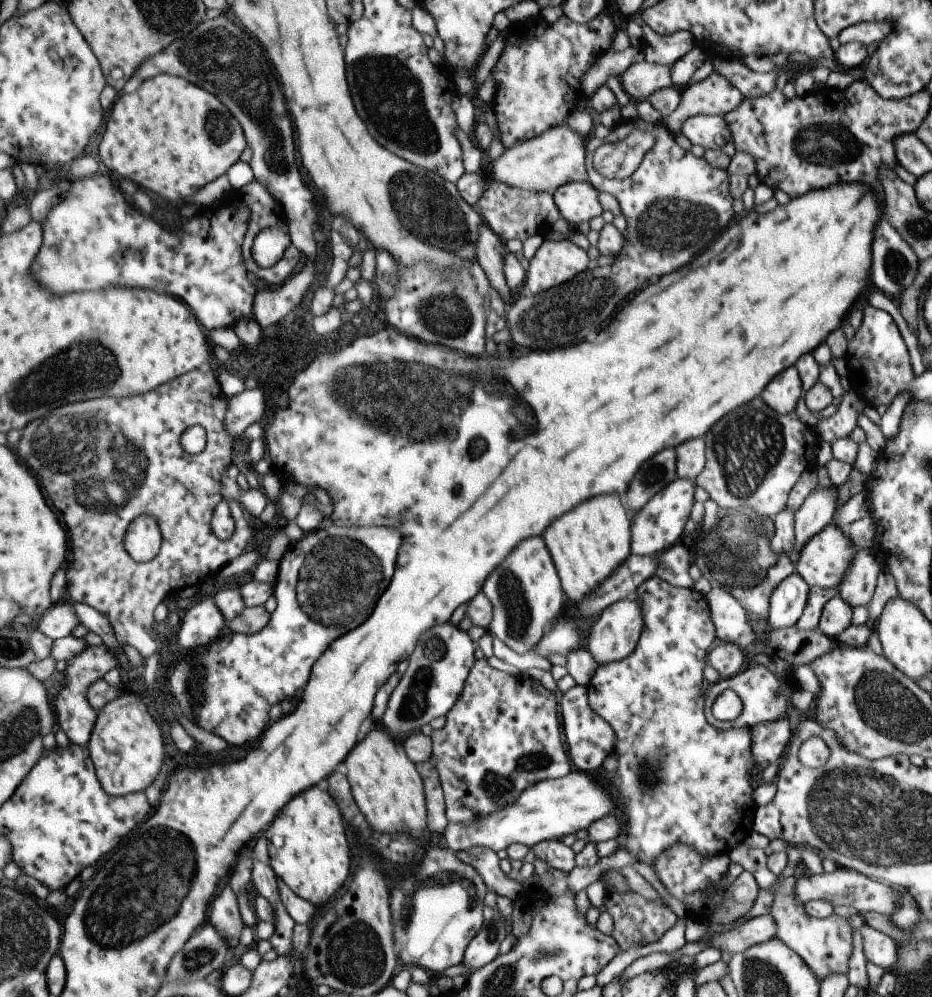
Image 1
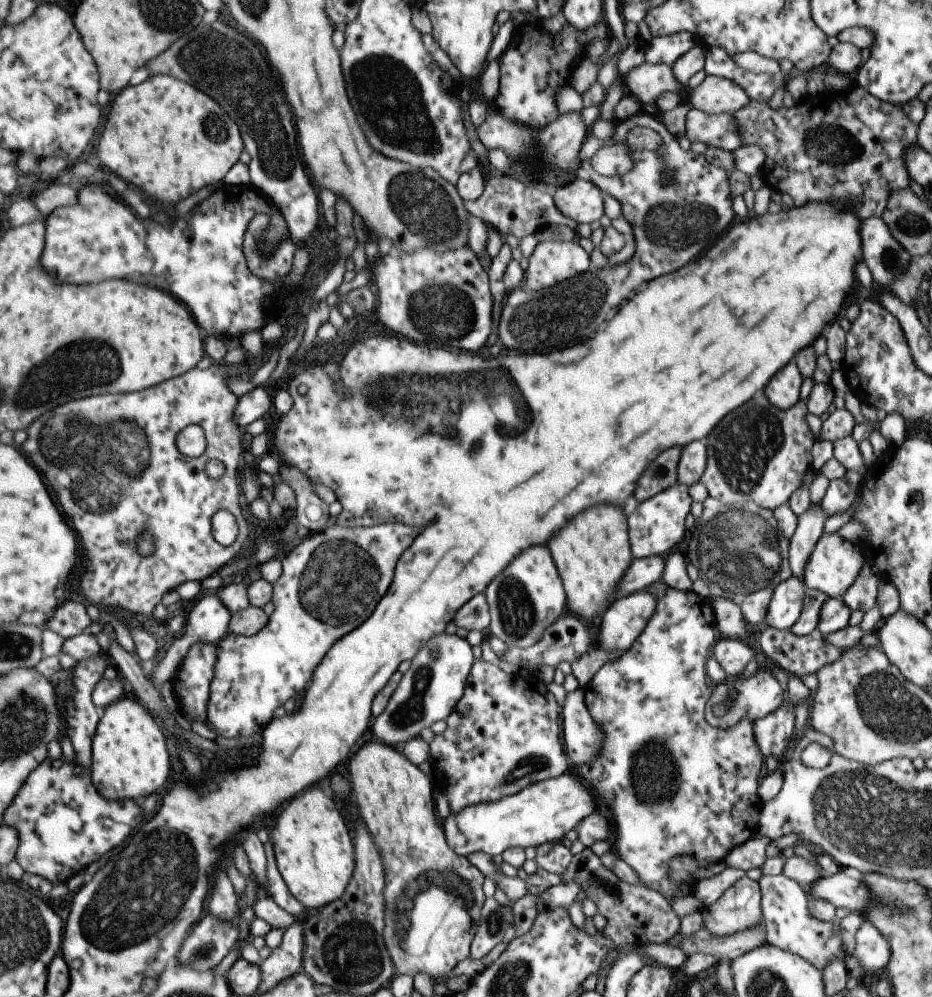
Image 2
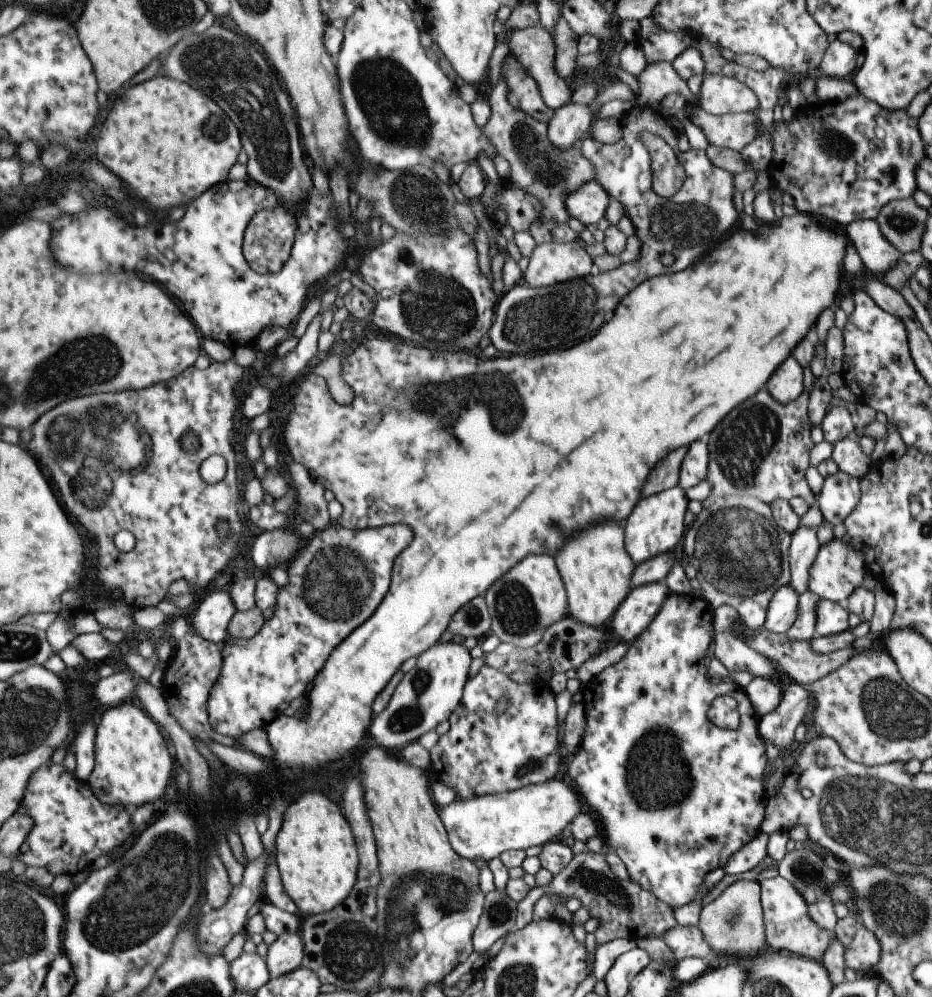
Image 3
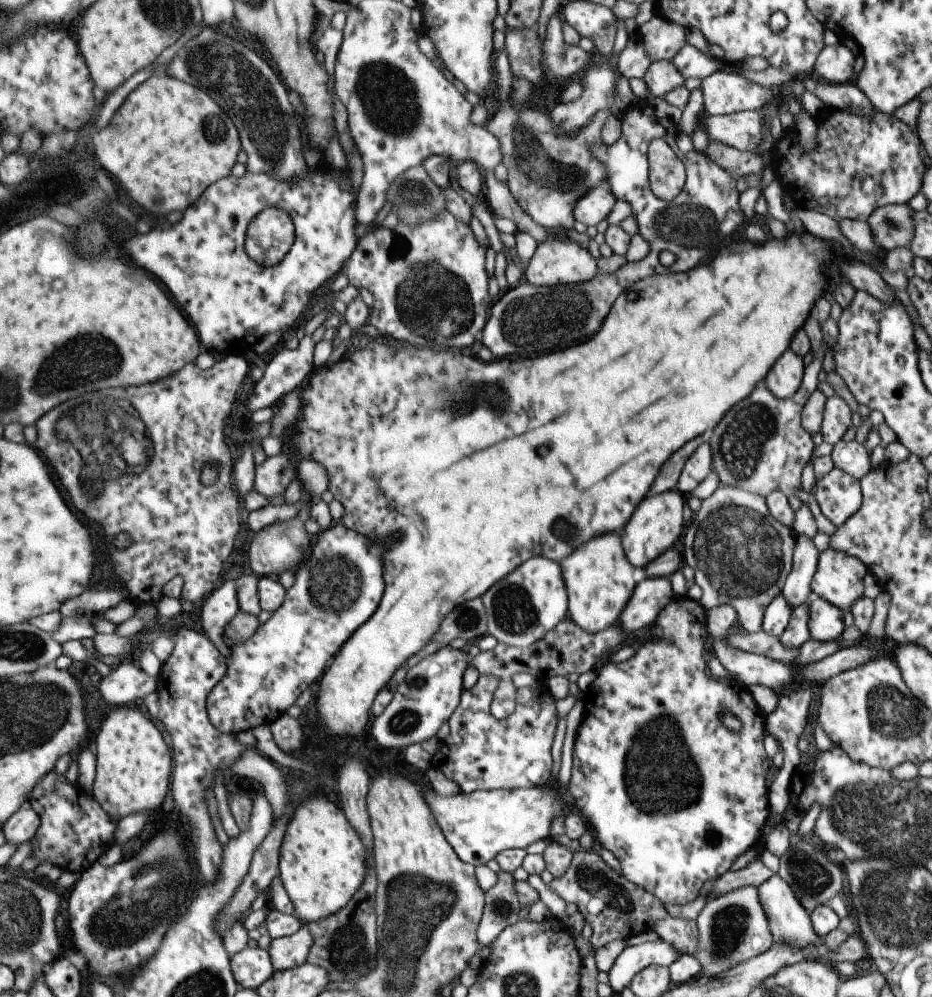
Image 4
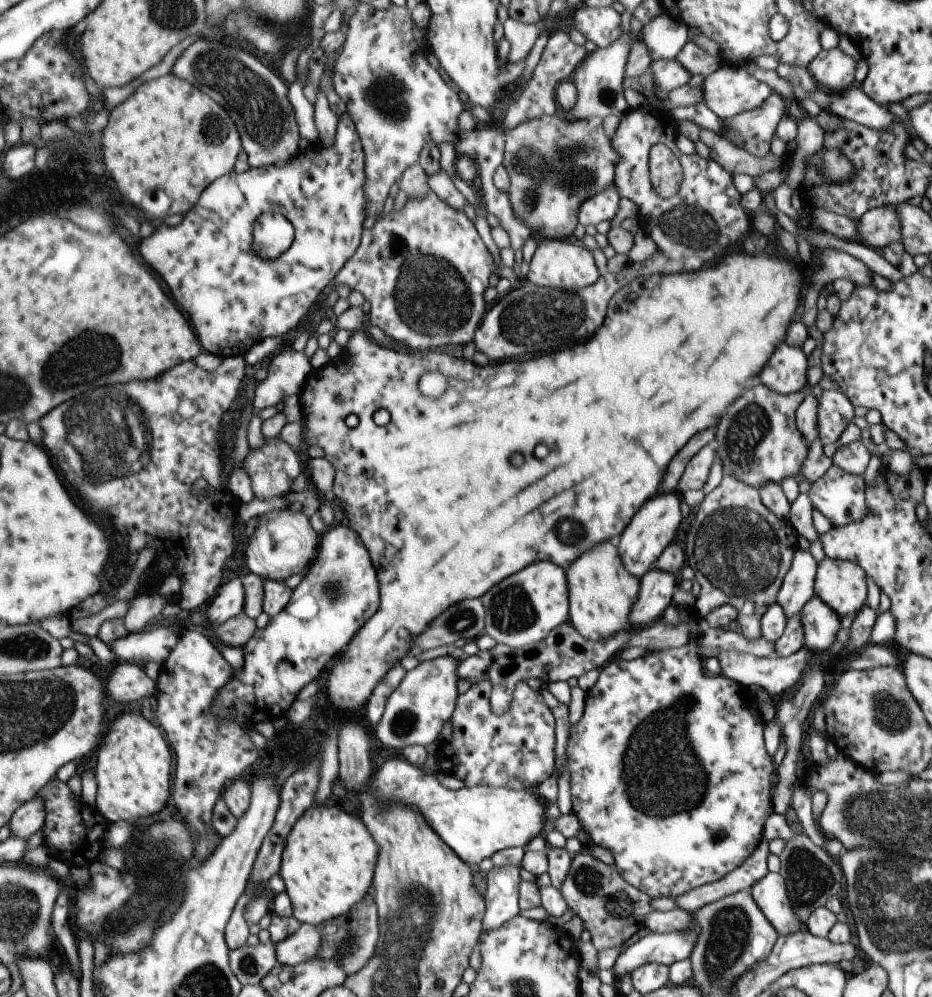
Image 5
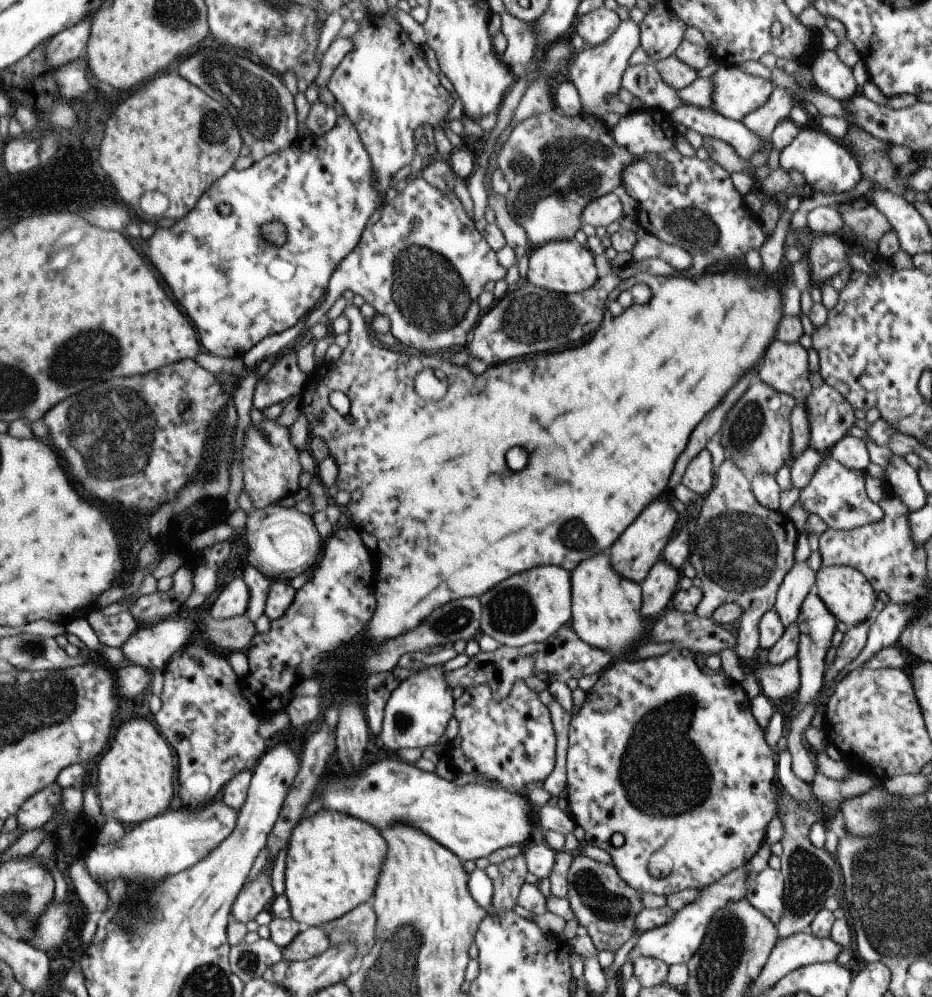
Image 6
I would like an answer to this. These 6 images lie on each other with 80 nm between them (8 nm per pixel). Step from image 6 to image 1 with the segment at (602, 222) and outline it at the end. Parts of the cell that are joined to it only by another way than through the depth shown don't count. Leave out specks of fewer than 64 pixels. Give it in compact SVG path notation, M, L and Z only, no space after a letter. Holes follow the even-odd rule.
M585 180L566 183L551 194L560 218L565 219L570 227L601 216L598 195L597 190Z

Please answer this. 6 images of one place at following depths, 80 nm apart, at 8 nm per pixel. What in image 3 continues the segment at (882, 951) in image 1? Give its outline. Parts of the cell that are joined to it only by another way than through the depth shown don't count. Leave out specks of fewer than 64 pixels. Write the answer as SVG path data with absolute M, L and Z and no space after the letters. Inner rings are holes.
M862 925L844 949L844 963L853 970L865 970L865 968L873 968L878 963L879 957L879 941Z

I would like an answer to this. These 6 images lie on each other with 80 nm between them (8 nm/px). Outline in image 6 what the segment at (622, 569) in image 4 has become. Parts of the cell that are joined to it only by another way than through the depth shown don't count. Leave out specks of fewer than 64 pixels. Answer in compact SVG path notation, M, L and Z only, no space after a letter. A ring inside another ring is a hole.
M601 551L578 562L569 572L570 627L585 644L605 649L614 660L626 658L641 641L646 640L650 622L639 616L640 583L618 575L607 552Z

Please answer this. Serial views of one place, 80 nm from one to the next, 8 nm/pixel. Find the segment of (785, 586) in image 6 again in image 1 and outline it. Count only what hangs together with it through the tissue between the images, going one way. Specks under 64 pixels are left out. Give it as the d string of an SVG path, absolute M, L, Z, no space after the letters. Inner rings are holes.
M833 484L828 488L816 486L794 512L793 554L796 559L801 556L805 542L819 534L831 521L832 514L836 510L833 487L835 487Z

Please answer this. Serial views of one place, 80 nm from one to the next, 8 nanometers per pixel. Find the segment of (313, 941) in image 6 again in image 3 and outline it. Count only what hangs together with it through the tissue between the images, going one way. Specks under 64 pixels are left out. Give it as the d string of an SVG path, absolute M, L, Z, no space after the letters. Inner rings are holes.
M301 932L279 936L265 958L271 978L279 978L301 968L306 955L305 947Z

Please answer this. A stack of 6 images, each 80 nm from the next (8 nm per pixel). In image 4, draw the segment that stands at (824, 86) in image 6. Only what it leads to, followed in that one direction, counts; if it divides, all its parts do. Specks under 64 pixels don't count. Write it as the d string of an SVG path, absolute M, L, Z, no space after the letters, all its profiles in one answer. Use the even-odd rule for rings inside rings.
M838 41L832 45L825 45L817 55L811 75L825 83L843 84L852 82L854 56L851 51Z

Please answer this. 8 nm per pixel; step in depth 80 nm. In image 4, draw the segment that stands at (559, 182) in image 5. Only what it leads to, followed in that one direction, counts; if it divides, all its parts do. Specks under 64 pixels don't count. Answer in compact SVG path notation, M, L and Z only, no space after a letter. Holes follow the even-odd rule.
M507 43L504 50L497 55L495 96L498 106L484 127L500 143L500 162L507 171L505 183L516 204L533 218L534 222L541 223L545 228L572 228L574 202L605 178L605 167L588 151L588 146L601 143L601 125L609 114L605 111L597 112L573 135L557 135L548 115L508 101L513 77L508 65L510 51Z

